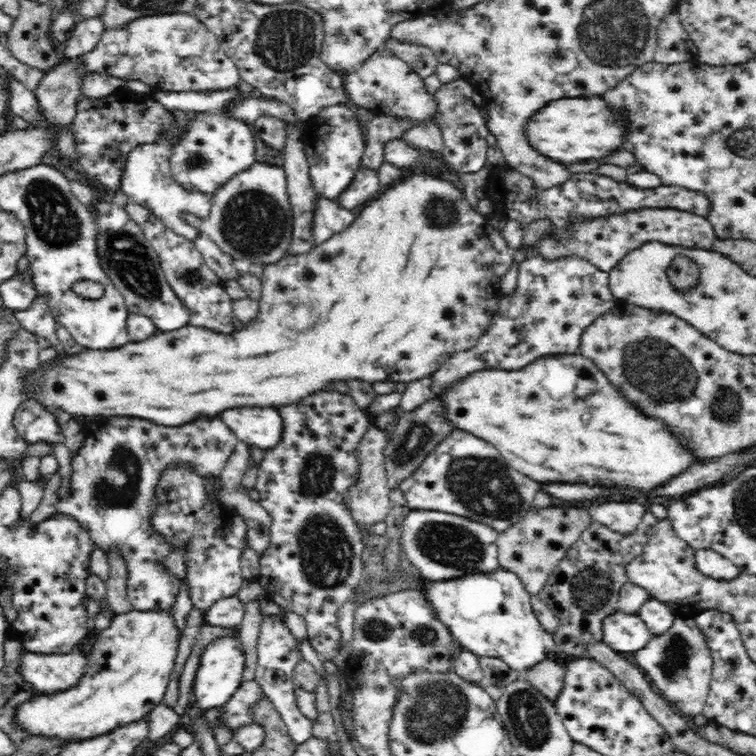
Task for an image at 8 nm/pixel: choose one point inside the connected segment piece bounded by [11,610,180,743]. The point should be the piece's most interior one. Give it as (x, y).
(125, 677)

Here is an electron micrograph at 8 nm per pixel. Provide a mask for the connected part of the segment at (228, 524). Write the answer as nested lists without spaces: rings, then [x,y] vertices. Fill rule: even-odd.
[[[176,461],[168,463],[158,475],[153,486],[151,503],[147,518],[148,531],[160,537],[169,550],[180,554],[181,563],[184,565],[185,576],[181,581],[187,592],[192,606],[205,613],[215,602],[223,598],[230,598],[238,594],[238,590],[245,586],[246,580],[240,560],[244,552],[248,550],[248,523],[244,515],[224,510],[226,501],[223,500],[223,491],[226,488],[221,476],[200,473],[194,463],[188,461]],[[214,506],[218,506],[220,514],[214,514]]]

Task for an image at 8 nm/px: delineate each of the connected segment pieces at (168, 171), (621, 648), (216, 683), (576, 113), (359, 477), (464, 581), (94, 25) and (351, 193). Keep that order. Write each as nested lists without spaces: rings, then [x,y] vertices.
[[[176,107],[167,109],[171,123],[169,127],[159,128],[159,139],[148,144],[141,144],[131,148],[125,156],[124,164],[117,182],[117,190],[126,195],[129,202],[144,205],[154,213],[163,223],[176,234],[188,240],[198,240],[203,232],[192,224],[192,219],[204,218],[210,210],[211,194],[204,191],[192,190],[184,187],[172,171],[172,156],[176,146],[180,145],[184,136],[191,130],[192,124],[203,111],[182,109]]]
[[[617,608],[601,620],[601,641],[625,656],[644,648],[653,635],[639,613],[630,614]]]
[[[218,638],[212,641],[201,654],[201,659],[192,680],[191,702],[193,706],[209,709],[224,704],[238,688],[244,670],[244,654],[239,639]]]
[[[596,97],[588,98],[560,98],[560,100],[547,102],[546,106],[539,108],[531,114],[532,118],[526,118],[522,130],[530,148],[538,152],[540,156],[552,160],[554,164],[574,164],[588,158],[600,158],[608,154],[616,144],[620,142],[620,122],[616,122],[606,110],[604,104]]]
[[[371,424],[353,448],[356,476],[355,481],[343,490],[343,503],[355,522],[363,524],[363,526],[370,526],[370,524],[382,521],[391,505],[391,489],[387,483],[387,474],[383,463],[385,442],[385,430],[380,430]]]
[[[499,565],[496,570],[486,573],[468,574],[466,577],[442,580],[421,580],[415,587],[432,607],[436,620],[441,622],[460,646],[464,646],[480,657],[500,658],[512,668],[524,672],[525,668],[545,655],[558,655],[553,637],[541,626],[532,606],[532,595],[526,590],[522,579],[514,571]]]
[[[92,15],[82,19],[66,42],[63,55],[74,56],[89,53],[100,40],[104,28],[103,15]]]
[[[359,168],[352,182],[332,201],[340,208],[356,211],[368,198],[375,196],[378,186],[377,171]]]

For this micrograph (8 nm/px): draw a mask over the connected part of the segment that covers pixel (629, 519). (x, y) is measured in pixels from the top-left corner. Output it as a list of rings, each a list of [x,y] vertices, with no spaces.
[[[610,502],[610,504],[600,504],[600,506],[592,506],[590,508],[592,517],[619,533],[621,536],[630,534],[636,530],[638,523],[641,521],[644,506],[636,502]]]

